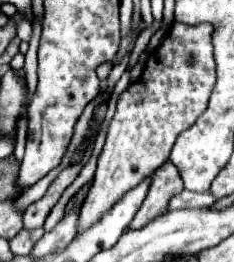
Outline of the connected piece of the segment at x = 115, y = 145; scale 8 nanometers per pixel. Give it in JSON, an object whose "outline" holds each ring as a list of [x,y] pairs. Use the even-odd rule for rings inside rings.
{"outline":[[[175,21],[169,27],[169,33],[165,35],[163,43],[155,51],[149,53],[139,81],[129,85],[119,95],[117,111],[107,127],[107,139],[105,139],[103,151],[99,155],[93,185],[87,193],[87,199],[85,199],[81,215],[79,215],[79,231],[93,225],[93,221],[97,221],[97,217],[101,217],[101,213],[105,213],[105,209],[109,209],[109,205],[113,205],[113,201],[117,201],[117,197],[121,197],[121,193],[127,193],[133,185],[137,185],[137,181],[141,181],[141,177],[149,177],[149,173],[153,173],[153,169],[161,167],[169,159],[169,153],[171,153],[179,133],[189,129],[197,121],[197,117],[201,113],[205,113],[209,93],[213,91],[213,85],[215,85],[213,31],[215,31],[215,27],[211,23],[185,25],[185,23]],[[189,57],[193,57],[195,63],[187,63]]]}

